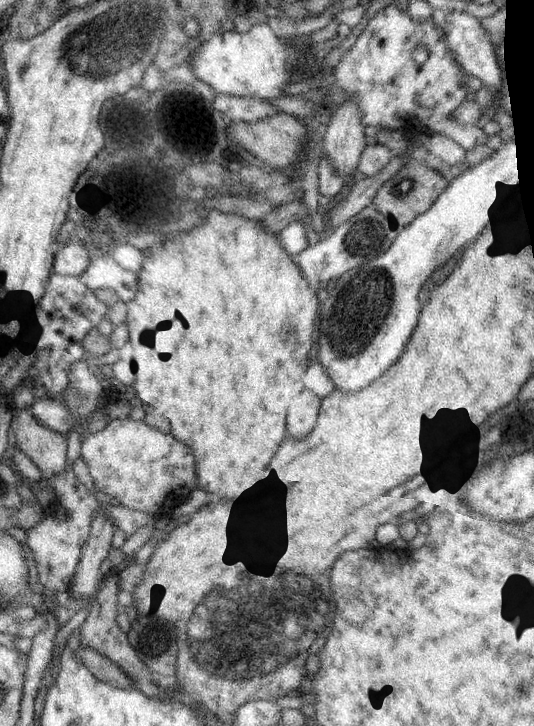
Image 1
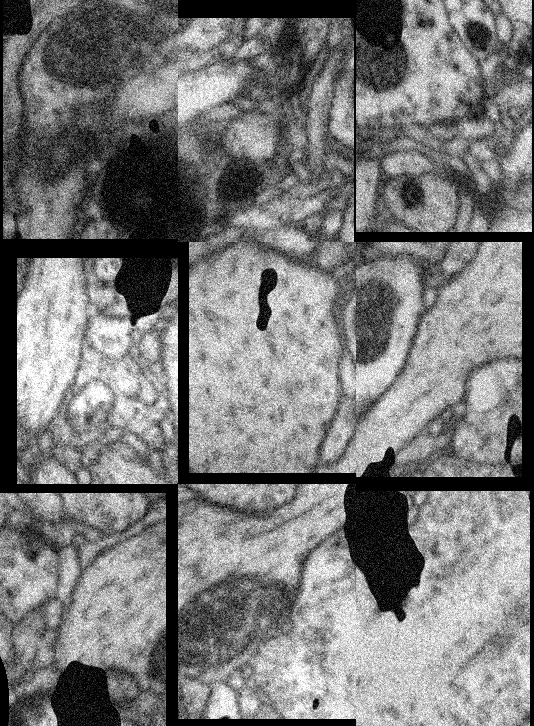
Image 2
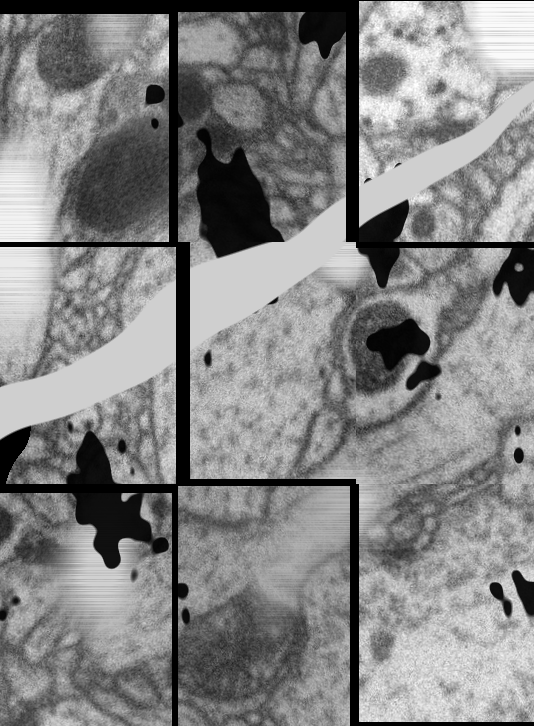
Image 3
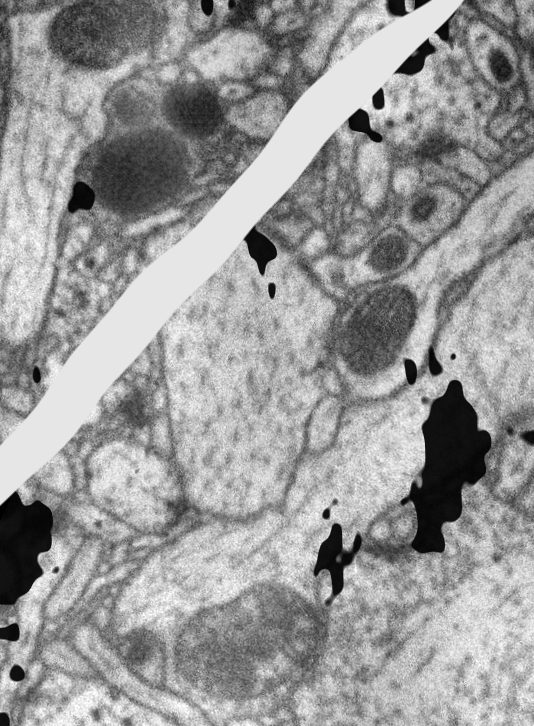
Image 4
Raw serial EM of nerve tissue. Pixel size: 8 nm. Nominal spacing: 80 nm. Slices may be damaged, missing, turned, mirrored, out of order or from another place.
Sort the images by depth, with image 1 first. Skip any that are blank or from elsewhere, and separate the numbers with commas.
1, 4, 3, 2

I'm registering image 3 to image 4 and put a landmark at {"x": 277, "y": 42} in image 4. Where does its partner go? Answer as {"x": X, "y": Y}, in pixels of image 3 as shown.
{"x": 271, "y": 44}

